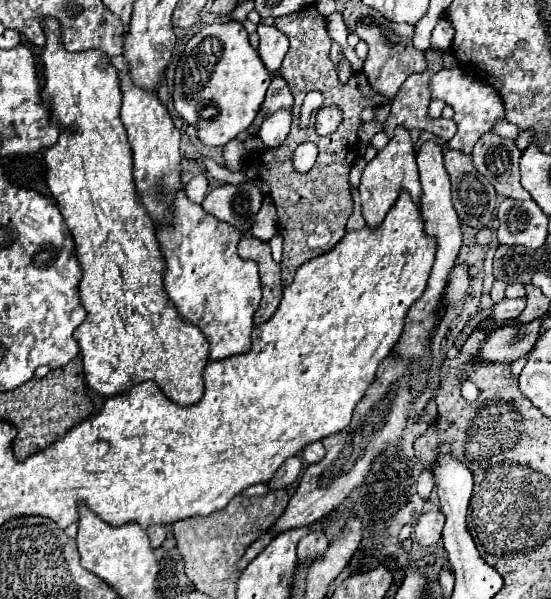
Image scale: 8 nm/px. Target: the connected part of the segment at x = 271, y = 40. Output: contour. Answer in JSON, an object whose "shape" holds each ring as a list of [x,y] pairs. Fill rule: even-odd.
{"shape":[[[258,24],[258,36],[260,36],[258,54],[266,68],[276,72],[288,52],[288,38],[278,28],[266,24]]]}

